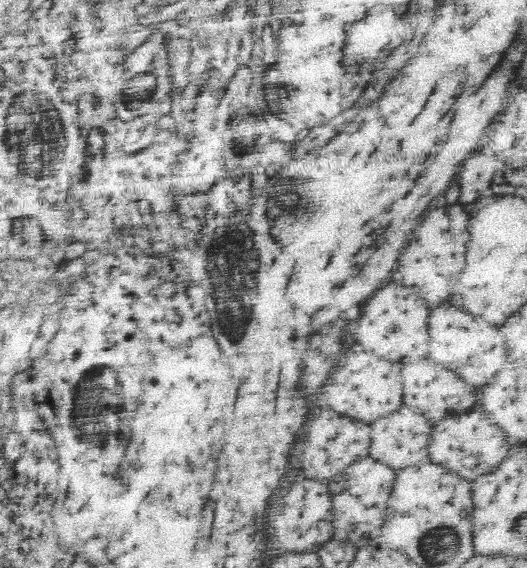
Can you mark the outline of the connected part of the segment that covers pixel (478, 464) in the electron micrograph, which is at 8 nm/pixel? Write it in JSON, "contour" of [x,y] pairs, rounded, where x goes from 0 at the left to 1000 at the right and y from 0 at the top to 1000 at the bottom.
{"contour":[[[905,718],[865,732],[824,743],[812,782],[810,812],[861,827],[890,845],[901,845],[911,835],[934,826],[958,805],[968,776],[958,761],[939,748],[930,734]]]}

